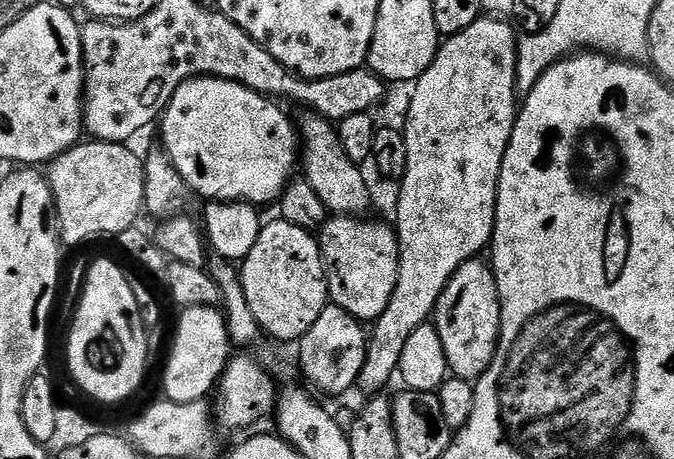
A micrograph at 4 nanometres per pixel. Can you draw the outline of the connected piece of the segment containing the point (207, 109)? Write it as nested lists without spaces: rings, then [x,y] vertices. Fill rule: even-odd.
[[[197,76],[194,80],[187,80],[182,86],[178,86],[178,90],[172,96],[172,100],[164,109],[162,123],[159,125],[160,132],[164,135],[162,147],[168,153],[170,159],[173,160],[174,166],[178,170],[178,174],[182,176],[193,193],[196,192],[208,202],[239,202],[241,204],[255,204],[263,206],[263,204],[275,205],[280,199],[280,195],[284,193],[284,189],[288,187],[293,179],[294,173],[298,168],[298,128],[282,109],[281,105],[275,99],[267,96],[259,96],[254,90],[250,90],[246,86],[242,86],[233,80],[220,80],[217,76]]]

